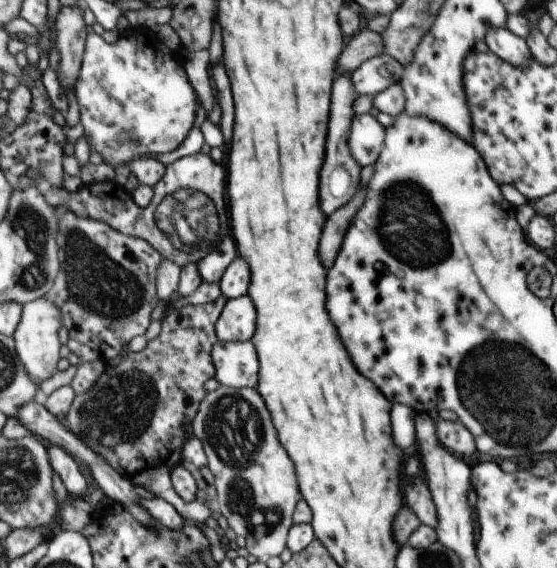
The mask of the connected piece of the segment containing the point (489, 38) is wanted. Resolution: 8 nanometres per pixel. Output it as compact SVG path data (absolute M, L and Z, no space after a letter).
M490 27L484 41L490 52L512 63L514 67L526 67L530 65L530 61L535 60L526 40L514 35L508 28Z

